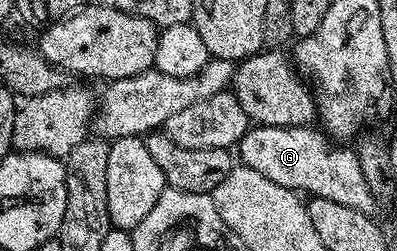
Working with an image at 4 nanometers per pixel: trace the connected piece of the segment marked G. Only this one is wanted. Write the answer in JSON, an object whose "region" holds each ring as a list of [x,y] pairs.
{"region":[[[250,126],[249,132],[241,138],[239,159],[244,166],[255,169],[255,173],[263,173],[267,181],[275,181],[292,191],[310,191],[310,196],[359,209],[359,213],[370,217],[378,214],[379,204],[363,177],[356,150],[349,145],[338,145],[316,126]]]}

